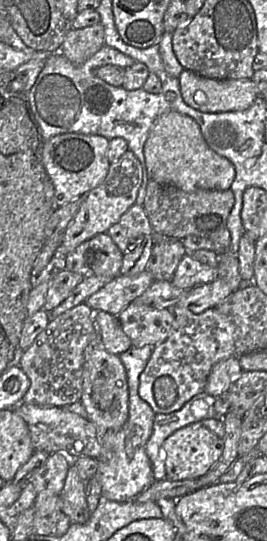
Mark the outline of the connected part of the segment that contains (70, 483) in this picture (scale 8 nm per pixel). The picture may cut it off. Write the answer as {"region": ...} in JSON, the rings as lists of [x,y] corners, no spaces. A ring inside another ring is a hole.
{"region":[[[73,464],[68,469],[60,497],[62,513],[69,517],[71,523],[87,522],[91,513],[86,502],[85,482]]]}

